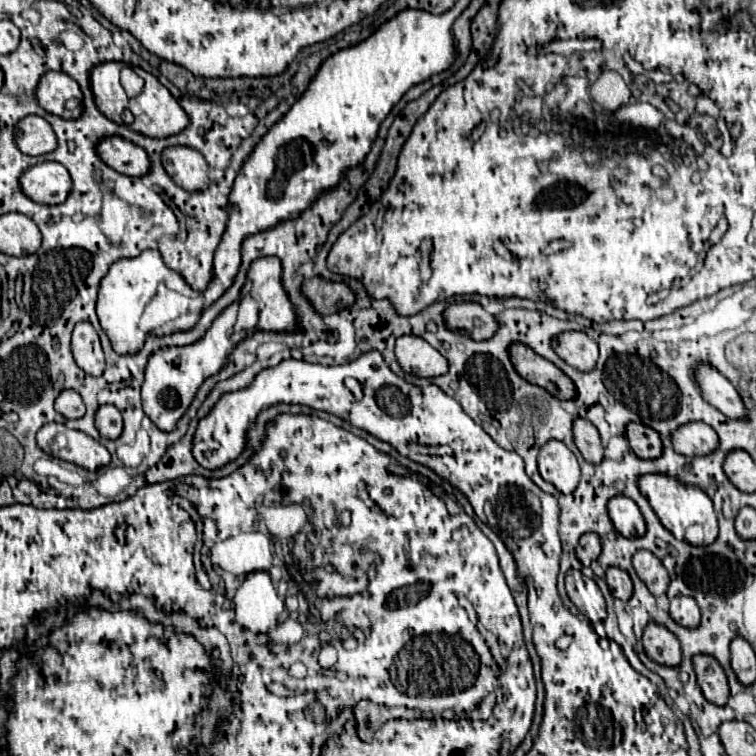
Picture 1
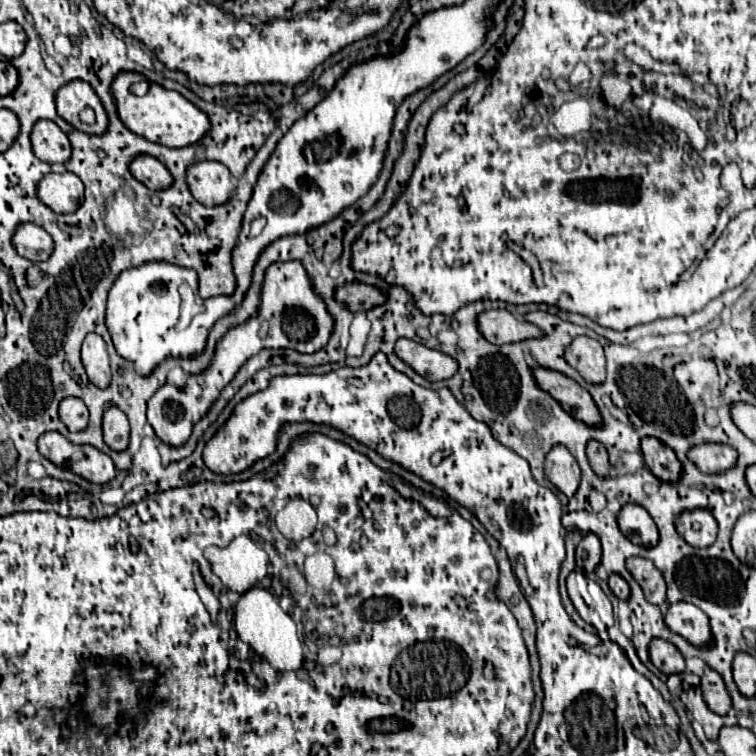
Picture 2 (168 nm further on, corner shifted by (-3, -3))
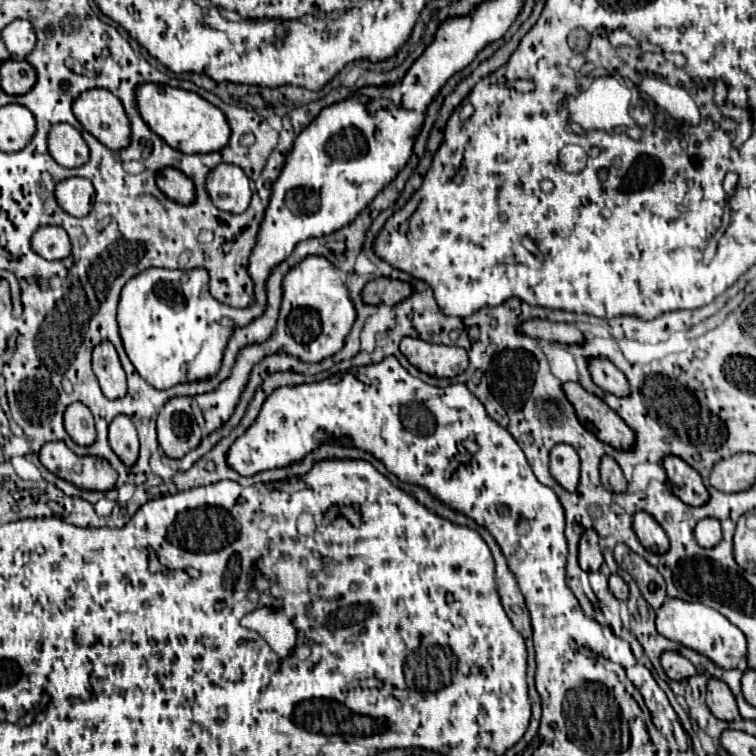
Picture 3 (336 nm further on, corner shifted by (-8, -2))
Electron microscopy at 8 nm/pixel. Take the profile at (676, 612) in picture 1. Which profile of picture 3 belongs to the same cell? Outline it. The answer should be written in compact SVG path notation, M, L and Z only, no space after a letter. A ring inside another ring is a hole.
M666 599L660 609L656 609L656 629L670 641L676 641L696 653L714 661L720 669L736 669L740 659L746 657L748 643L744 633L732 625L716 609L710 609L702 603L690 603L682 599Z

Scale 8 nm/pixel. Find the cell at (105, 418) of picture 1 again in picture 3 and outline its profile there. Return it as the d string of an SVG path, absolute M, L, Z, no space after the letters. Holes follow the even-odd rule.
M118 415L110 423L108 441L110 441L112 451L120 457L120 461L126 467L132 467L136 463L136 459L138 459L138 435L136 435L136 427L130 421L130 417Z

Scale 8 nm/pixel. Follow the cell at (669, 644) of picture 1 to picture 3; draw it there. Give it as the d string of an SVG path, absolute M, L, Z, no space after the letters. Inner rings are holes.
M666 651L662 653L660 657L662 661L662 667L666 671L666 675L672 679L672 681L682 681L682 679L688 679L688 677L694 677L698 671L696 667L682 655L674 653L674 651Z

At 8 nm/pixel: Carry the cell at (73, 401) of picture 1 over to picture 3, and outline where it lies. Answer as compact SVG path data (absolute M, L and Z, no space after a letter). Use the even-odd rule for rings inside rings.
M72 403L66 413L64 413L64 427L66 433L72 437L76 445L88 447L96 441L96 431L94 431L94 417L90 409L82 403Z

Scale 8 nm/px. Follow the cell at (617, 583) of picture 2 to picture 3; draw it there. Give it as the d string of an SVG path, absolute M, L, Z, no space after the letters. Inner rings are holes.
M614 573L614 575L608 577L608 589L612 591L612 595L616 599L620 599L620 601L626 601L628 599L628 585L622 581L620 575Z

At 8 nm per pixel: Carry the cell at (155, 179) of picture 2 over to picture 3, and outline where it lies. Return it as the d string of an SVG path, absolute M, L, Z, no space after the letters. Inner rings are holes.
M166 167L166 169L158 171L156 183L158 183L158 187L160 187L172 201L176 201L176 203L180 203L180 205L194 203L194 197L196 197L194 183L192 183L190 177L182 175L178 169Z

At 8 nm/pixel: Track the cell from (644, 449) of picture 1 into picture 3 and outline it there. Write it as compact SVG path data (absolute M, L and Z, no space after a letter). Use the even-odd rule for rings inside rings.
M668 455L662 465L668 473L672 493L676 497L680 497L686 505L692 505L692 507L700 507L708 503L708 489L702 477L698 475L698 471L694 471L688 463L684 463L674 455Z

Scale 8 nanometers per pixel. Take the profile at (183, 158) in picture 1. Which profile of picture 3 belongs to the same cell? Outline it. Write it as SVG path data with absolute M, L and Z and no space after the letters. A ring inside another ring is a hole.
M220 163L206 181L206 189L212 197L212 203L228 213L244 213L250 205L252 189L246 173L228 163Z

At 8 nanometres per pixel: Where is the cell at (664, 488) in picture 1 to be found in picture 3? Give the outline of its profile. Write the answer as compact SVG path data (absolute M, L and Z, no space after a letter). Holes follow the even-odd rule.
M700 519L698 525L694 527L694 537L700 547L706 547L706 549L716 547L722 539L720 523L716 519Z

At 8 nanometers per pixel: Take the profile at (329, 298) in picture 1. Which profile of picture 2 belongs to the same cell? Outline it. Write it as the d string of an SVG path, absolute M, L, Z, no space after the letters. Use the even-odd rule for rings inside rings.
M351 282L335 288L335 300L347 306L351 312L367 312L369 308L375 308L377 304L385 302L385 296L363 282Z

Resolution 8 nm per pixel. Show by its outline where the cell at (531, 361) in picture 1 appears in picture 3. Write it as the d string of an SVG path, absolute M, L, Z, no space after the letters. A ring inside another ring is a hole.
M564 383L564 391L568 401L574 405L582 425L600 441L612 445L618 451L630 451L634 447L634 431L602 399L584 391L580 383Z

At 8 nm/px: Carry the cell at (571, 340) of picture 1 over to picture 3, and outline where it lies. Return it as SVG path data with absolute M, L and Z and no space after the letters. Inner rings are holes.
M592 359L588 369L590 369L590 375L592 375L594 383L600 389L604 389L604 391L608 391L608 393L612 393L616 397L628 397L630 395L628 379L608 359Z

